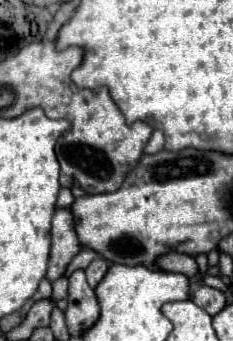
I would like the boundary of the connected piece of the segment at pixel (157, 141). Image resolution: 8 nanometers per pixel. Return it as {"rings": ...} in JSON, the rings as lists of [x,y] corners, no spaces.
{"rings":[[[158,129],[153,130],[152,136],[144,148],[144,154],[155,154],[163,149],[165,136]]]}

